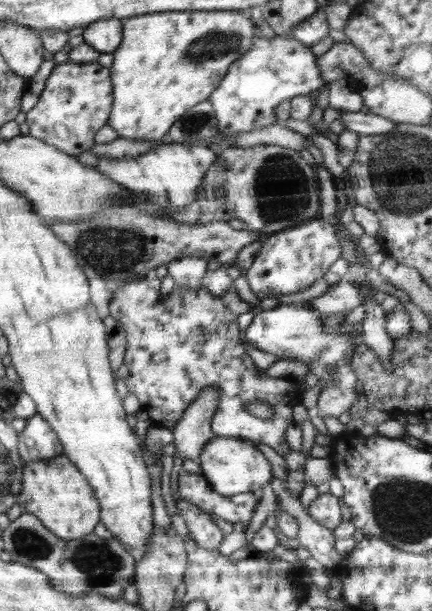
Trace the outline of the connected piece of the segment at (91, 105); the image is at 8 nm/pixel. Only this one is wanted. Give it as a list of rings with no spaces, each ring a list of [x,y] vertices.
[[[71,60],[56,65],[47,78],[39,102],[27,112],[29,135],[77,157],[90,150],[96,133],[107,125],[113,109],[111,71],[99,61],[76,63]]]

